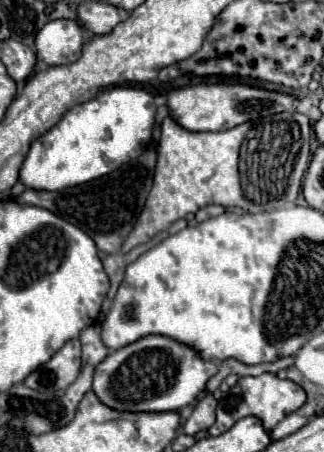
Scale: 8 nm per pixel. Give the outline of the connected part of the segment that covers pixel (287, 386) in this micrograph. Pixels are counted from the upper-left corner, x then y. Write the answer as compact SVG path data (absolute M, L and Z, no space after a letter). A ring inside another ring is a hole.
M264 372L260 376L242 376L238 378L236 386L230 388L230 392L224 394L224 398L218 404L218 418L210 426L210 436L220 436L224 430L232 428L232 424L244 416L258 416L266 430L272 430L284 416L296 412L306 402L306 392L302 386L298 386L292 380L282 380L276 374Z

